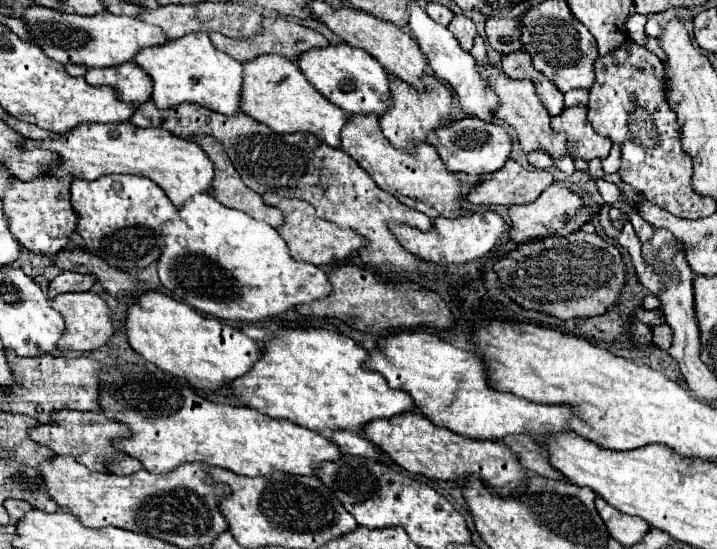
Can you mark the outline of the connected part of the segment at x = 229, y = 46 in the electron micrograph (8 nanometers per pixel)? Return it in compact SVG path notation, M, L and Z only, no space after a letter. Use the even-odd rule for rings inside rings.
M269 17L269 19L263 23L263 33L261 33L261 35L255 35L255 37L251 37L251 39L229 39L229 37L225 37L225 35L221 35L221 33L211 33L209 37L211 37L211 41L213 41L213 45L215 45L217 49L225 51L227 55L231 55L233 59L237 59L237 61L241 61L241 63L253 61L253 57L273 55L273 53L283 55L283 57L287 57L289 61L297 61L301 53L307 53L307 51L311 51L311 49L315 49L315 47L327 47L327 45L329 45L329 41L327 41L321 33L317 33L317 31L313 31L313 29L309 29L309 27L303 27L303 25L299 25L299 23L285 21L285 19L281 19L281 17Z

